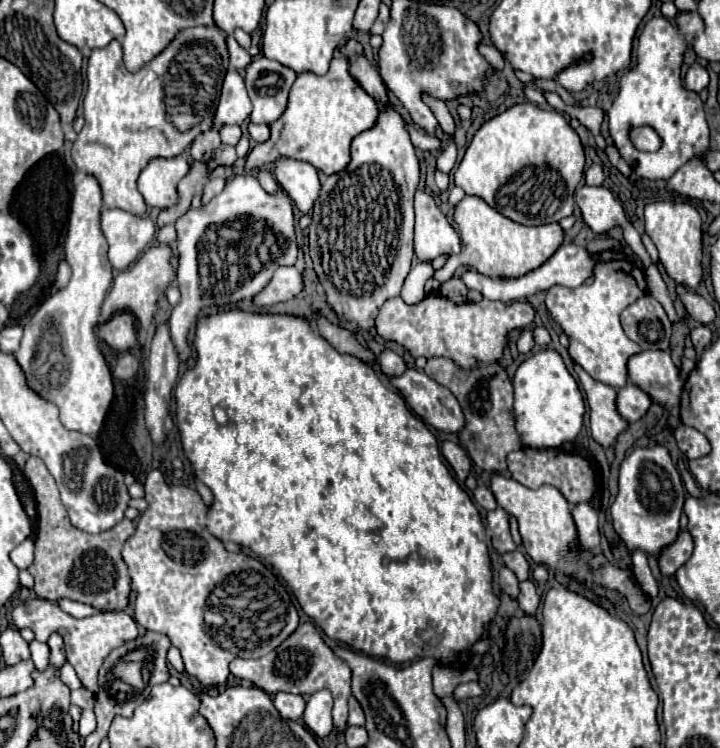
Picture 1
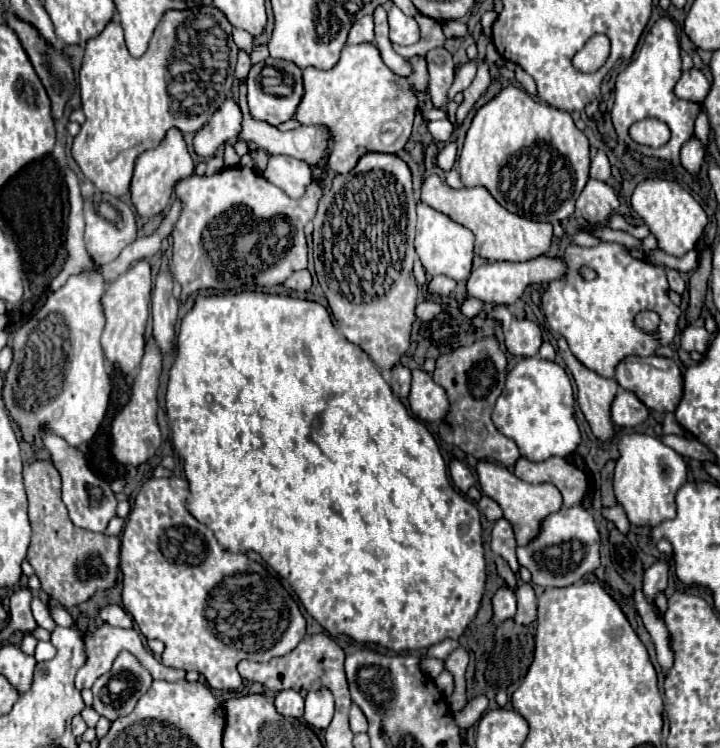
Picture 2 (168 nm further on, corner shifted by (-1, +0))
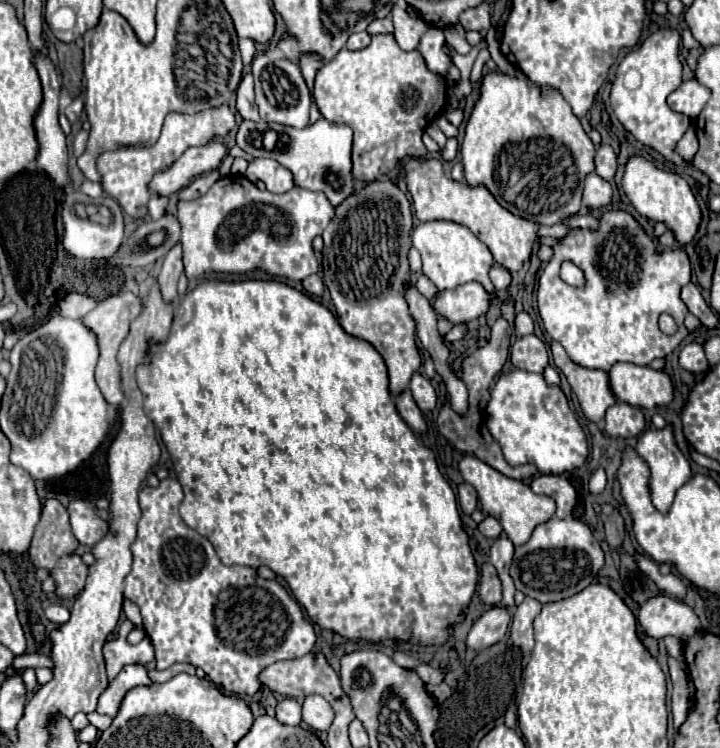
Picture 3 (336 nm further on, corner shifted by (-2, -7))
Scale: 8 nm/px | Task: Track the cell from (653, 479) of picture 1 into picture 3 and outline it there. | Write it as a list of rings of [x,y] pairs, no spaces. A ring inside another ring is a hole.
[[[666,424],[664,428],[650,428],[646,430],[636,444],[636,452],[648,462],[650,466],[650,490],[652,490],[652,502],[660,512],[668,512],[676,490],[686,484],[692,476],[690,472],[690,462],[684,456],[684,452],[678,448],[676,438],[674,438],[674,430],[670,424]]]

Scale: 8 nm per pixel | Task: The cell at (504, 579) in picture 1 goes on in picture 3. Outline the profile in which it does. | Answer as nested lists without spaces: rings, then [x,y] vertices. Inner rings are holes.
[[[500,606],[490,608],[468,632],[466,648],[480,652],[484,648],[498,644],[500,640],[506,638],[508,624],[510,624],[510,616],[508,616],[506,608],[500,608]]]

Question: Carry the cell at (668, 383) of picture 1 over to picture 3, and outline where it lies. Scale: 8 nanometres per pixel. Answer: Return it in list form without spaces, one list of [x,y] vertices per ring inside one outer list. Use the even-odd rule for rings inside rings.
[[[620,362],[610,368],[608,380],[614,396],[630,406],[656,408],[672,402],[672,382],[662,370]]]

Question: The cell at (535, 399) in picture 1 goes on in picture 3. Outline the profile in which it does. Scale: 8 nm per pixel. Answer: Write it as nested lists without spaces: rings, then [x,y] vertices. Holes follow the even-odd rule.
[[[512,370],[502,374],[490,390],[486,404],[488,432],[498,440],[508,464],[534,464],[542,474],[564,474],[582,466],[588,458],[588,442],[572,414],[564,392],[546,384],[542,374]]]

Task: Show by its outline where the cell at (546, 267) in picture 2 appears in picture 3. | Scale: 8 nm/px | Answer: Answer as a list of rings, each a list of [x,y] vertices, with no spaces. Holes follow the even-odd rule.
[[[478,282],[462,284],[454,290],[442,290],[432,300],[430,306],[442,318],[452,324],[472,322],[474,318],[488,312],[492,296]]]

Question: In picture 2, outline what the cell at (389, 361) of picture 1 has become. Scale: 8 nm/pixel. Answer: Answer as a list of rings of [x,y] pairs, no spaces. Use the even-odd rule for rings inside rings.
[[[395,365],[391,369],[391,387],[399,397],[407,397],[411,387],[411,371],[403,365]]]

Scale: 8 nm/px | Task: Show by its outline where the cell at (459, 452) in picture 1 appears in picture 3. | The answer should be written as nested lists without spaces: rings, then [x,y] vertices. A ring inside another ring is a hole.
[[[460,484],[458,486],[458,500],[460,500],[460,508],[464,514],[472,514],[476,510],[476,504],[478,504],[478,496],[476,496],[476,490],[474,486],[470,484]]]

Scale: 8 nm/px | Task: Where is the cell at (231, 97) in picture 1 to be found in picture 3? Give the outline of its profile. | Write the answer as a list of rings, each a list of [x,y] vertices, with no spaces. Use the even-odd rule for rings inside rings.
[[[208,142],[198,148],[188,148],[170,168],[156,172],[150,180],[150,192],[154,196],[174,196],[182,188],[186,188],[192,178],[212,172],[220,166],[222,158],[226,156],[226,146],[220,142]]]

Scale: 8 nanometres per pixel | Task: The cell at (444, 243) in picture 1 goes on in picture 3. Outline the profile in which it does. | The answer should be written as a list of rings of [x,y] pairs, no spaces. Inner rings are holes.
[[[424,222],[418,224],[418,228],[412,232],[412,244],[422,256],[422,274],[432,280],[432,284],[438,290],[456,288],[466,282],[480,282],[488,294],[496,294],[496,288],[492,286],[488,278],[488,270],[494,264],[494,258],[486,244],[482,244],[466,226],[456,222]]]

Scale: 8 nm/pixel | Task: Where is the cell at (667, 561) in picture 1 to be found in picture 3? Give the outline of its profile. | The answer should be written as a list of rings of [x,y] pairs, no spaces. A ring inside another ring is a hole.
[[[664,594],[648,600],[638,614],[638,622],[650,638],[662,640],[666,636],[686,642],[702,626],[694,610],[676,598],[666,598]]]

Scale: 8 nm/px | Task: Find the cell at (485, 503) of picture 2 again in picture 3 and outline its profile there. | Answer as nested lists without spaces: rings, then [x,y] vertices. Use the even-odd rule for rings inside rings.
[[[486,516],[486,518],[480,522],[478,530],[480,530],[486,538],[498,538],[498,536],[502,534],[502,526],[500,526],[500,522],[498,522],[496,518],[492,518],[492,516]]]

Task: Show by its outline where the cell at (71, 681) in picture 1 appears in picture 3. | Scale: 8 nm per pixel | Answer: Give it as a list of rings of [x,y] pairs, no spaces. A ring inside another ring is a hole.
[[[90,712],[90,714],[88,714],[88,720],[90,720],[90,724],[94,724],[100,732],[106,730],[106,728],[112,724],[112,718],[110,718],[110,716],[98,714],[98,712]]]

